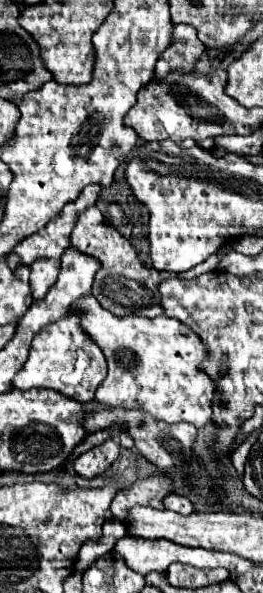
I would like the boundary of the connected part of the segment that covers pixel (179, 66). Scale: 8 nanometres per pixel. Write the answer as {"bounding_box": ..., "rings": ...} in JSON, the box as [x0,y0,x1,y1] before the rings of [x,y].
{"bounding_box":[155,24,205,78],"rings":[[[175,24],[173,26],[173,40],[171,46],[161,54],[157,60],[155,74],[161,78],[161,74],[167,74],[169,70],[193,70],[199,56],[203,54],[205,46],[197,38],[197,30],[187,24]]]}

